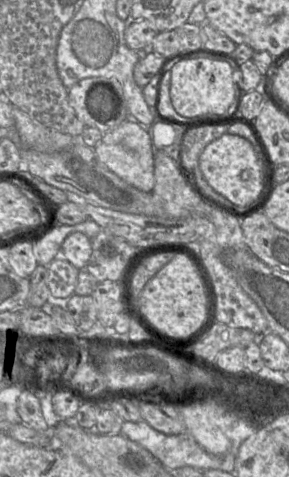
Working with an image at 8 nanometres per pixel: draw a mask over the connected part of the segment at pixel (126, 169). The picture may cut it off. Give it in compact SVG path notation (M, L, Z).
M125 120L105 132L94 148L99 161L128 184L144 192L152 192L155 185L154 147L149 129L138 122Z

